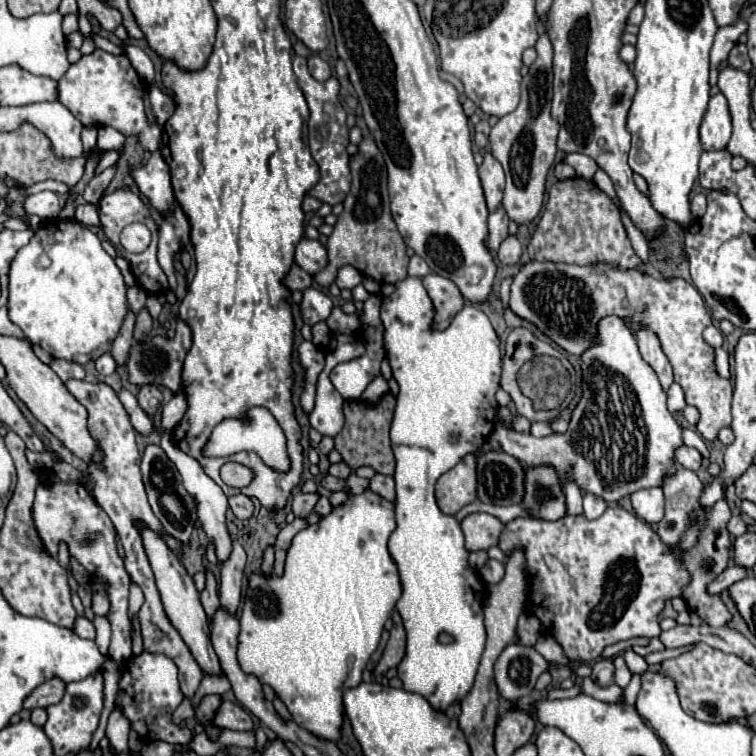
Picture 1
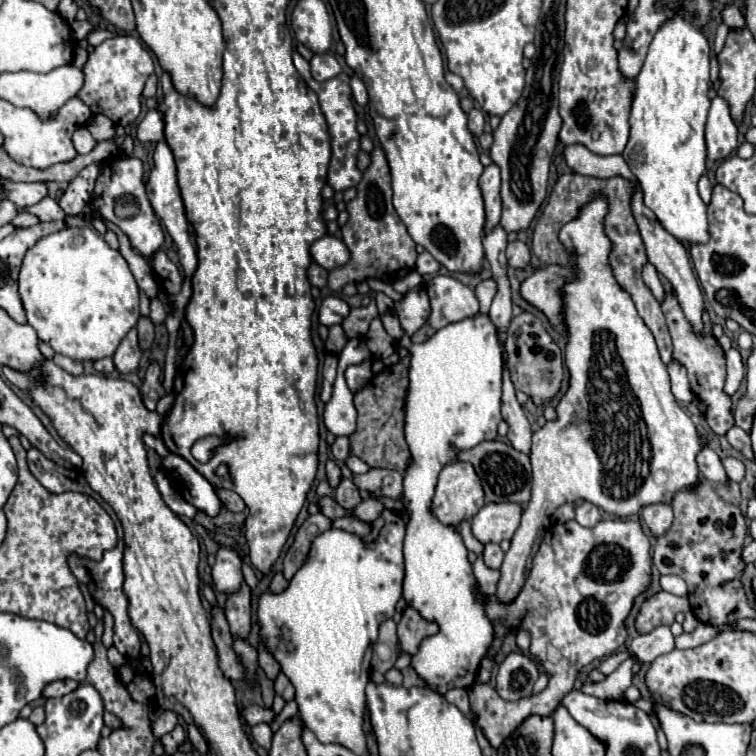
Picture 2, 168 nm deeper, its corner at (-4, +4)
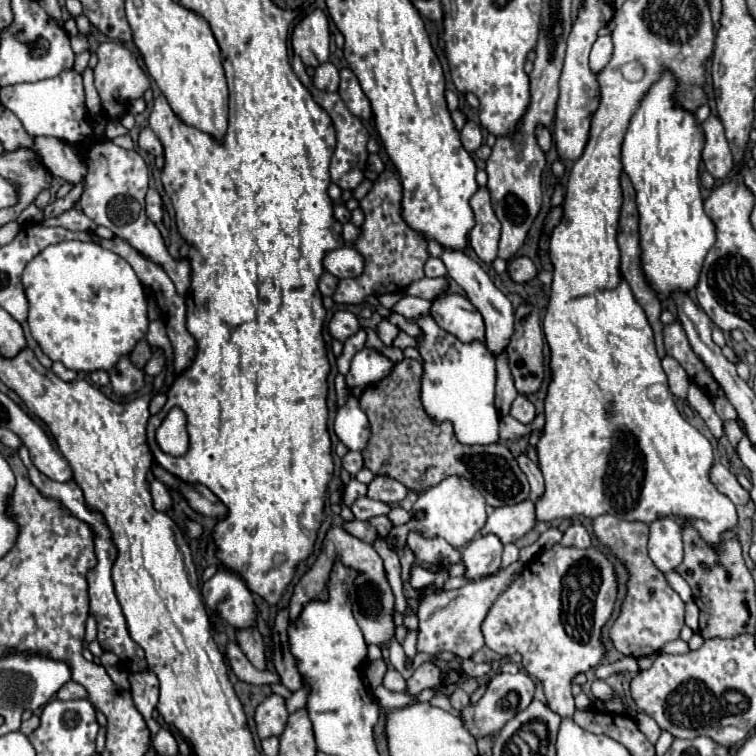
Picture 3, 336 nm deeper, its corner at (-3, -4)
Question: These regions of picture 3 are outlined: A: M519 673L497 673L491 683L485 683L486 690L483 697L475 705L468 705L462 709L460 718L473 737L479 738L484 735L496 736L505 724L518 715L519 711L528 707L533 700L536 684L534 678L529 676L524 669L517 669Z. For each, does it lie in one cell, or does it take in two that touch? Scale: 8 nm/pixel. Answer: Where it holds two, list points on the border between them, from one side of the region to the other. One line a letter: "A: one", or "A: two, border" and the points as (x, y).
A: one

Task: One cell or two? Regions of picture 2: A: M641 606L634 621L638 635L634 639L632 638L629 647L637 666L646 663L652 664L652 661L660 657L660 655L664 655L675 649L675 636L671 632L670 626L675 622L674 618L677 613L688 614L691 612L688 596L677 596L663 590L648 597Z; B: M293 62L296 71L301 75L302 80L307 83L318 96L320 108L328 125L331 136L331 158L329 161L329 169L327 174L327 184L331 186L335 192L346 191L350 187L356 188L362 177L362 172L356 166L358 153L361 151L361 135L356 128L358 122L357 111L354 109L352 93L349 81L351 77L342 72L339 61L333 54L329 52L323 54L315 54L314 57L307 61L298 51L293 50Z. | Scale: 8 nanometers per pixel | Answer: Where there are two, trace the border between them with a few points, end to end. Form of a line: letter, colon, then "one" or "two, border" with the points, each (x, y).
A: two, border (669, 626), (660, 625), (649, 632), (638, 634)
B: two, border (310, 62), (311, 76), (318, 81), (325, 81), (341, 72)

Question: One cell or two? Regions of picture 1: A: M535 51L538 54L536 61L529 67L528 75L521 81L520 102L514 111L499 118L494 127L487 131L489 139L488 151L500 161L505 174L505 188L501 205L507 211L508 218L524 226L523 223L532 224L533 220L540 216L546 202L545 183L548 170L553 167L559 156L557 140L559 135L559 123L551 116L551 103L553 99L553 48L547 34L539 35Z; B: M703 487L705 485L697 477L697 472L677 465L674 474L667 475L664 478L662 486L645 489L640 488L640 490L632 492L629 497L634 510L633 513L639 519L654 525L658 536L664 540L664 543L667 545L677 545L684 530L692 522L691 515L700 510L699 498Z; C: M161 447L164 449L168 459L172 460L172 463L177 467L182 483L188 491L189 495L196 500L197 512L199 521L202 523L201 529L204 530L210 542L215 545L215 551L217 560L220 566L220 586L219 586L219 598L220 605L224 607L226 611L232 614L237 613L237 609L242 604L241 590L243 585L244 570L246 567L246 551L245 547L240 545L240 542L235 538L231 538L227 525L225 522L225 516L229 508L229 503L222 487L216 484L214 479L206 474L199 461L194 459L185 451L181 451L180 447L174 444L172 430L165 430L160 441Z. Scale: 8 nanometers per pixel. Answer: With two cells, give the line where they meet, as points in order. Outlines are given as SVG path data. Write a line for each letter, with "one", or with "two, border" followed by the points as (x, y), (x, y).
A: one
B: two, border (661, 486), (664, 495), (664, 512), (663, 517), (654, 525)
C: two, border (231, 538), (231, 551), (219, 563)

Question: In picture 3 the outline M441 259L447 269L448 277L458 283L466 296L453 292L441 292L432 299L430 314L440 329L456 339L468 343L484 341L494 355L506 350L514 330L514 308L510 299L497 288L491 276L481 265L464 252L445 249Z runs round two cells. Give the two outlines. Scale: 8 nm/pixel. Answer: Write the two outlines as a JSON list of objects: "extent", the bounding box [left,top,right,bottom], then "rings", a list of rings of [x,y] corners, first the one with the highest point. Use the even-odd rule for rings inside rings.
[{"extent":[441,249,514,355],"rings":[[[445,249],[441,259],[447,269],[448,277],[458,283],[466,293],[477,311],[483,316],[485,326],[485,343],[494,355],[506,350],[514,330],[514,308],[510,299],[497,288],[491,276],[483,270],[481,265],[464,252]]]},{"extent":[430,292,486,343],"rings":[[[441,292],[432,299],[430,314],[440,329],[456,339],[465,343],[486,339],[483,316],[464,295]]]}]

